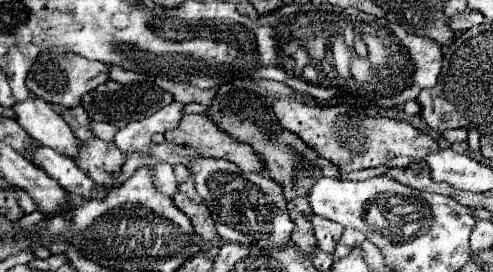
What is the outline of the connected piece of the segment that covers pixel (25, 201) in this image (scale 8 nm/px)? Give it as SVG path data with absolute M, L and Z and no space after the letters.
M16 188L16 194L18 194L18 206L20 206L26 214L30 214L30 212L34 212L34 210L38 208L36 202L26 194L24 188Z

